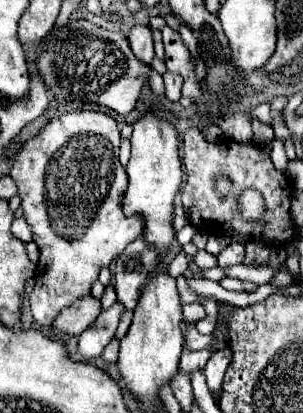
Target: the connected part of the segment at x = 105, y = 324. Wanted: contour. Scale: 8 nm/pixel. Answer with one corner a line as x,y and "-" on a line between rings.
113,304
111,308
103,310
97,320
91,324
91,328
87,328
81,336
79,336
79,352
91,360
95,356
101,356
103,348
113,340
119,318
123,314
123,306
121,304

